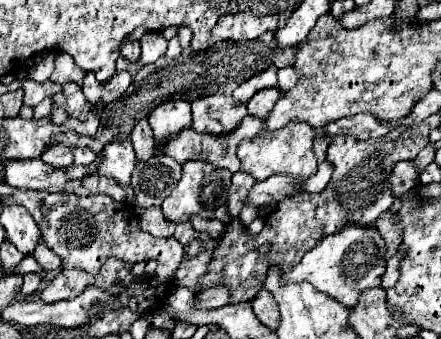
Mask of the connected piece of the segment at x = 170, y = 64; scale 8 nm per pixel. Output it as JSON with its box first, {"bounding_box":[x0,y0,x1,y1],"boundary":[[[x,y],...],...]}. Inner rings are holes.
{"bounding_box":[51,32,295,154],"boundary":[[[265,32],[263,36],[249,40],[249,42],[223,40],[203,52],[183,52],[177,58],[161,56],[157,62],[139,68],[137,74],[133,76],[133,82],[127,88],[127,92],[119,100],[115,100],[103,108],[101,122],[99,122],[97,134],[93,138],[79,136],[75,132],[61,132],[59,136],[51,138],[51,146],[55,146],[55,144],[89,146],[91,150],[95,150],[99,154],[107,142],[129,138],[135,124],[139,120],[147,118],[151,114],[151,108],[157,108],[159,104],[163,104],[167,100],[193,102],[195,98],[209,96],[209,94],[231,96],[239,82],[249,80],[251,76],[255,76],[257,72],[263,72],[269,66],[277,66],[277,68],[293,66],[293,48],[295,46],[279,48],[275,42],[275,32]]]}

